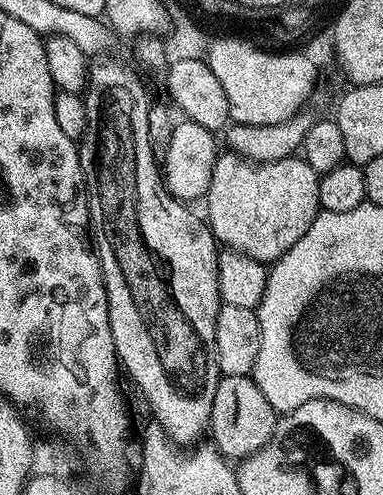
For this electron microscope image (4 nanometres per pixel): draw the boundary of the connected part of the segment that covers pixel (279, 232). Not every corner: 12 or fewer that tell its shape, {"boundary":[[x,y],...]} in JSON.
{"boundary":[[219,152],[215,241],[263,263],[318,218],[317,173]]}

